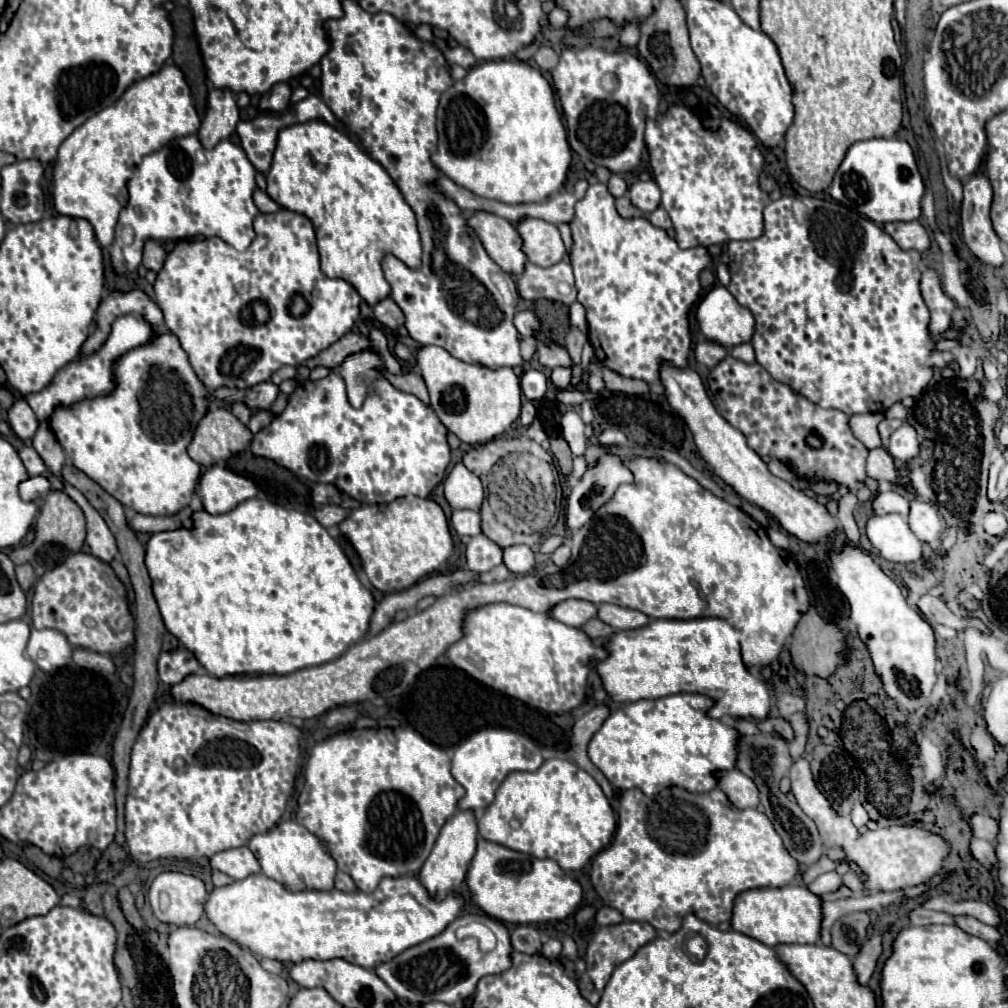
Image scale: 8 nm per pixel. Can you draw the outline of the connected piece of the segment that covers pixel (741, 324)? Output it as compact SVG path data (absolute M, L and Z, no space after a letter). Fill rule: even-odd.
M714 285L710 287L704 297L700 297L696 311L694 311L696 323L698 323L698 331L708 339L714 341L718 345L722 345L726 351L730 351L730 347L740 345L740 343L748 343L750 337L754 335L754 317L752 313L738 305L738 301L734 301L732 293L724 287L724 285Z

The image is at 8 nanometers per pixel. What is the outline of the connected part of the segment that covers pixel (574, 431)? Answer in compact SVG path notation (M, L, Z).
M570 409L562 415L562 437L568 441L570 451L574 455L584 455L586 437L584 437L584 421L578 411Z

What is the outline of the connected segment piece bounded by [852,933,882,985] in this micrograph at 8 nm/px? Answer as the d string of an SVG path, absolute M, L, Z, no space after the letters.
M874 933L864 945L862 949L852 957L852 967L856 971L856 979L860 985L866 985L868 979L872 977L874 973L874 967L876 967L876 961L882 953L882 943L880 943L880 937L882 933Z

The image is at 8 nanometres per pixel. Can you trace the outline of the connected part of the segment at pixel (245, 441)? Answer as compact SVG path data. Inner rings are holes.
M210 409L198 423L188 453L194 461L210 467L244 451L252 441L248 425L236 419L228 409Z

